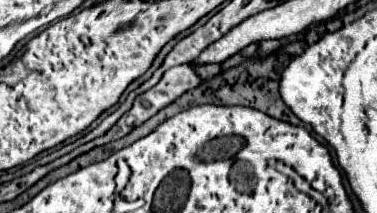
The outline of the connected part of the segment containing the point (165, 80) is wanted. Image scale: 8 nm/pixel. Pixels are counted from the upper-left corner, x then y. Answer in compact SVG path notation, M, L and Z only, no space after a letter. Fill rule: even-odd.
M179 65L179 67L171 67L163 73L161 81L155 85L155 87L161 87L161 99L163 99L163 105L167 101L173 103L179 95L183 95L185 91L197 87L201 83L201 79L193 73L191 65Z

